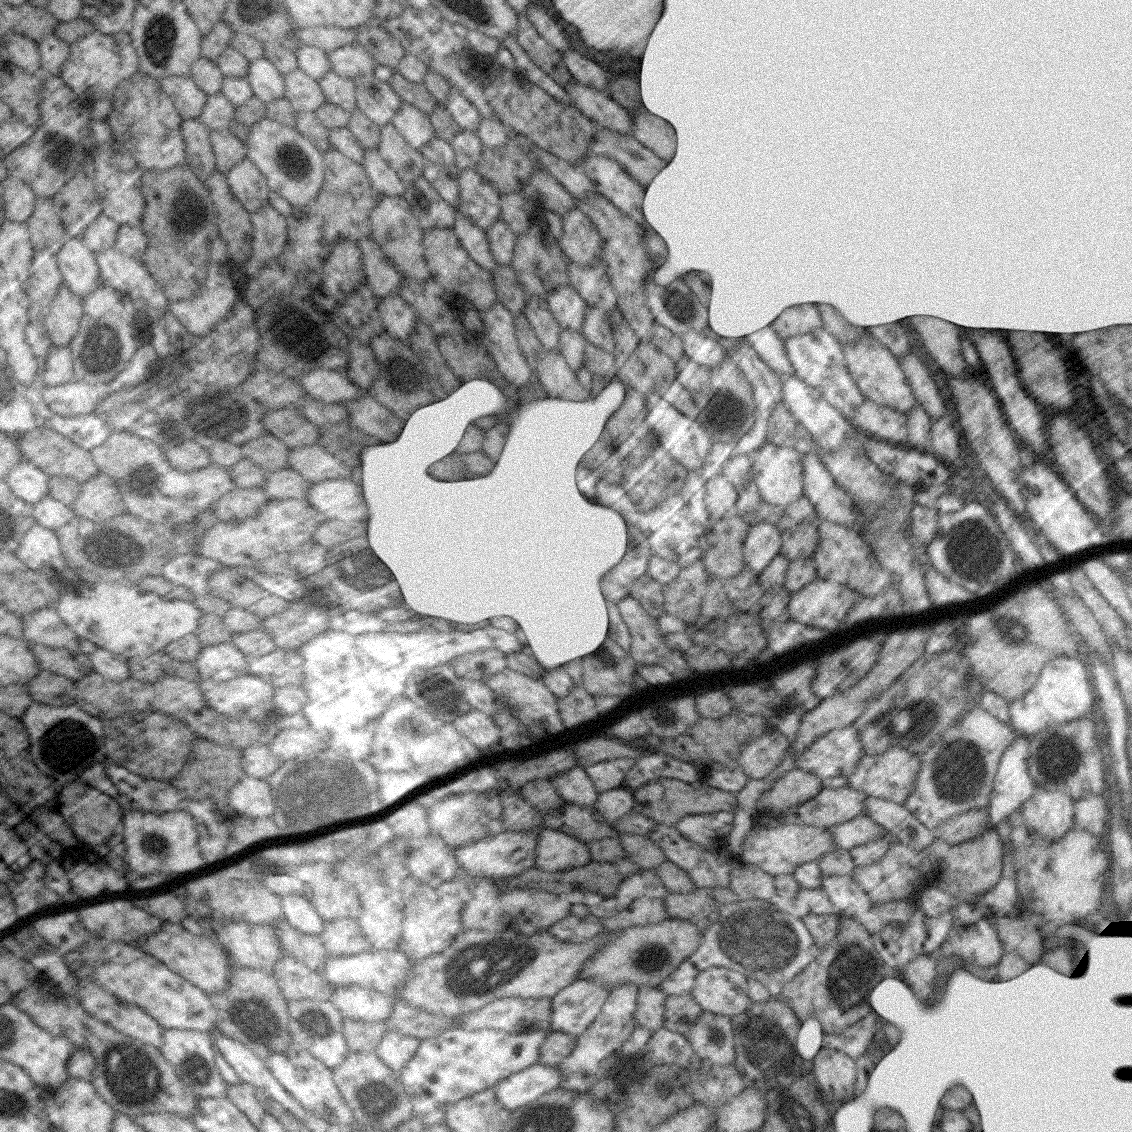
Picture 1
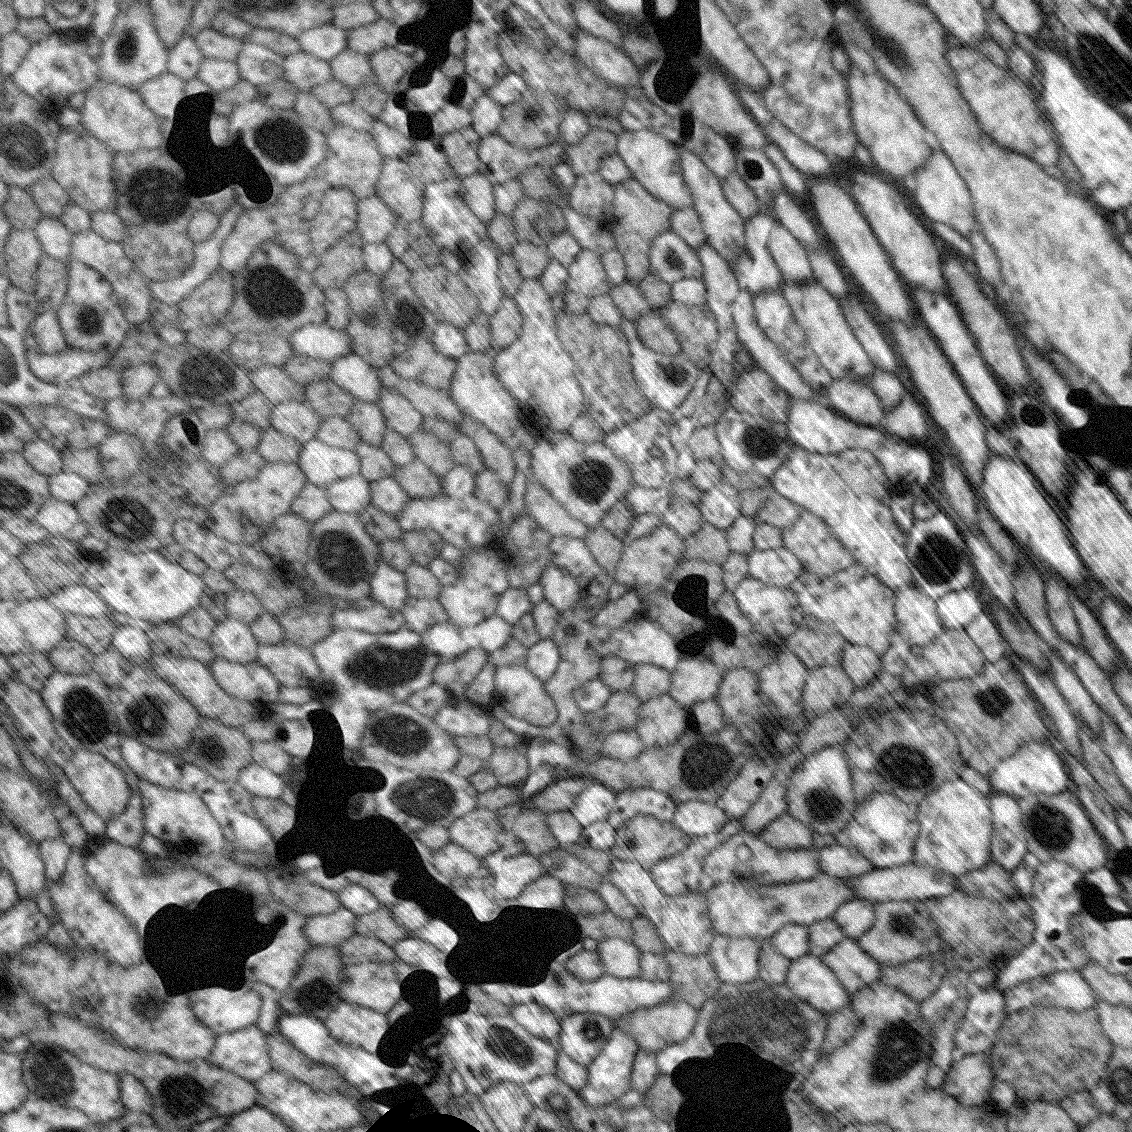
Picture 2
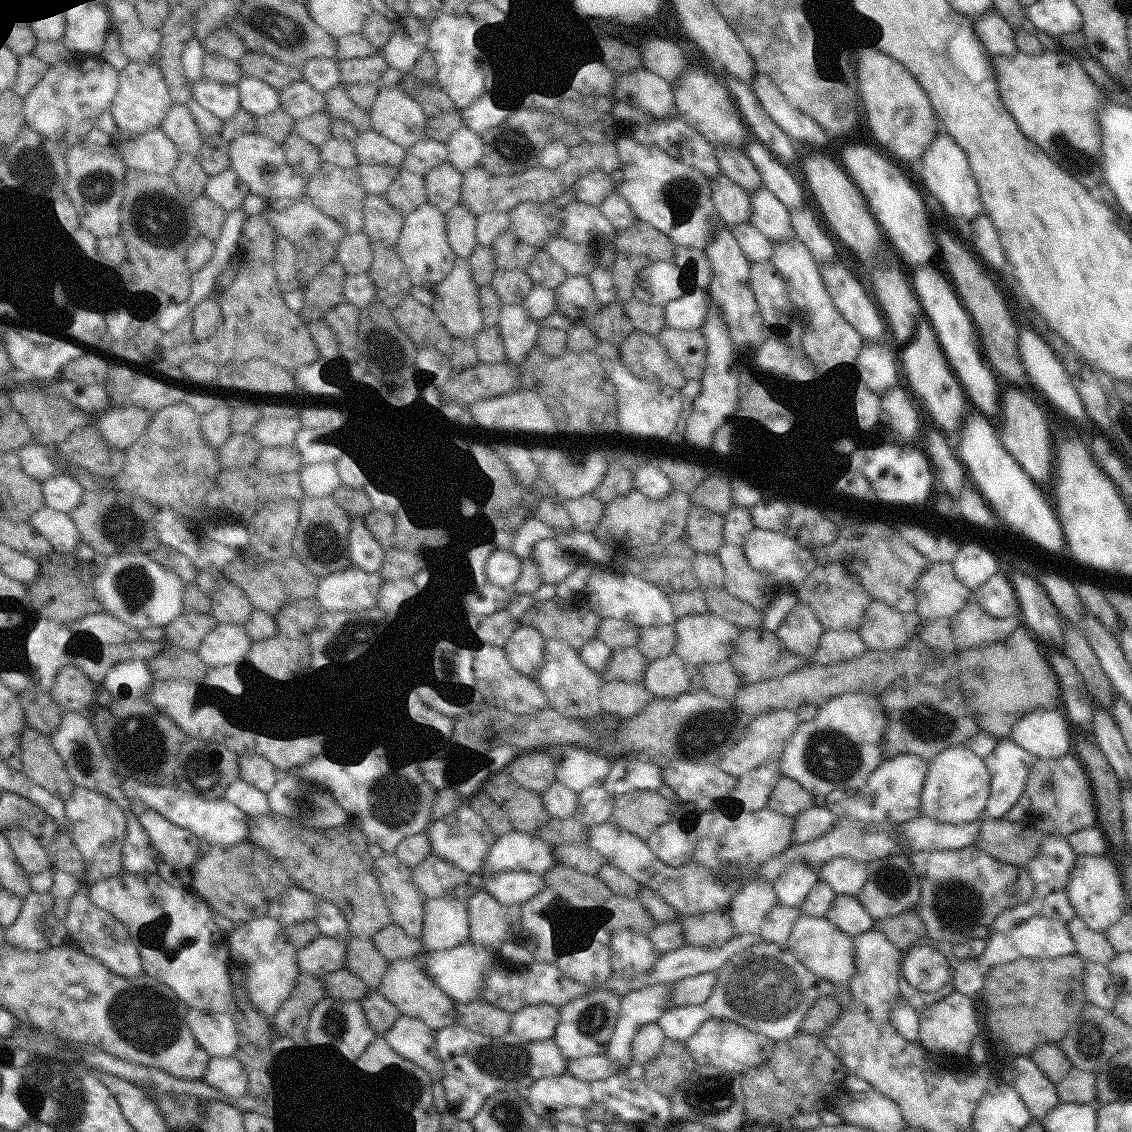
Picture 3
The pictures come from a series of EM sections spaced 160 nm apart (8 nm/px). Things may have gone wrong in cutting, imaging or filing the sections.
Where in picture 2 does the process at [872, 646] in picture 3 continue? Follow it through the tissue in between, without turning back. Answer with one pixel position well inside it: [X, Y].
[860, 664]

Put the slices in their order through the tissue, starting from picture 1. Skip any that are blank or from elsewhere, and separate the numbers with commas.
1, 2, 3

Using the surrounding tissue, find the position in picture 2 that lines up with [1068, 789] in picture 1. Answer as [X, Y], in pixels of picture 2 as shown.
[1071, 849]

